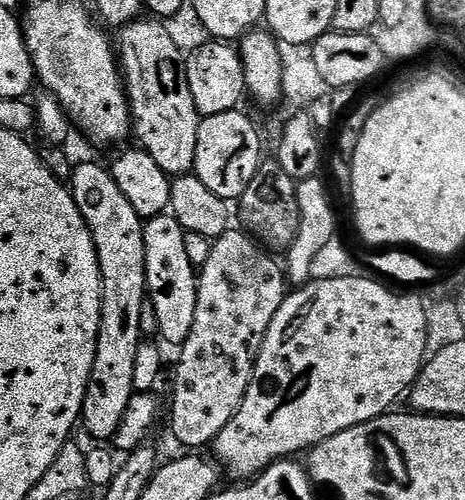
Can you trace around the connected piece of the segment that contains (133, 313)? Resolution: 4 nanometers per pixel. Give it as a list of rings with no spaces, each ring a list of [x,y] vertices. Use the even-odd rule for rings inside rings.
[[[94,162],[77,163],[68,179],[68,185],[70,195],[76,200],[76,208],[80,210],[80,216],[88,226],[92,244],[96,246],[102,277],[102,315],[96,344],[96,360],[92,364],[92,376],[84,396],[80,426],[94,438],[110,440],[120,428],[120,420],[124,420],[124,408],[128,408],[128,400],[136,392],[132,380],[132,368],[136,368],[136,352],[144,338],[140,328],[140,312],[148,304],[144,268],[144,220],[138,215],[136,208],[128,204],[128,196],[120,192],[120,184],[116,184],[116,180],[105,165],[97,166]]]

